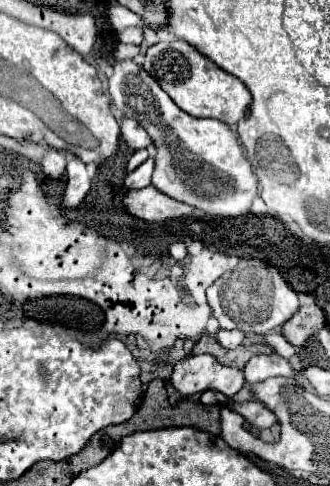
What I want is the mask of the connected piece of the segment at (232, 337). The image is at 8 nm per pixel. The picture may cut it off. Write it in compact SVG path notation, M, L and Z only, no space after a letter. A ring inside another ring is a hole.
M218 330L216 332L216 340L224 346L224 348L238 348L242 344L244 334L240 330Z

